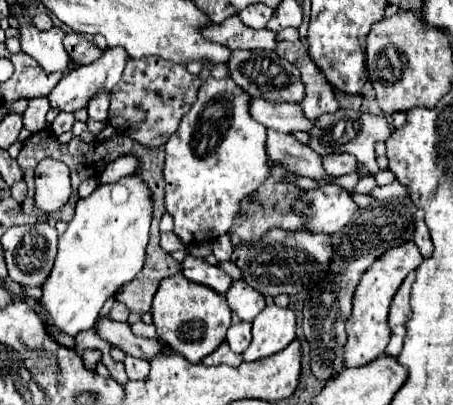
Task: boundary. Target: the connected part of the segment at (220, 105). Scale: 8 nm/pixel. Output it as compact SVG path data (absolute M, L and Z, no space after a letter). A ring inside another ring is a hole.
M208 76L202 82L196 104L182 118L180 128L164 146L164 204L166 212L174 218L174 234L186 246L228 234L234 220L242 216L240 202L266 178L270 178L270 160L266 156L266 128L262 128L262 124L252 120L252 116L248 114L248 100L250 96L230 78L214 80L212 76Z

